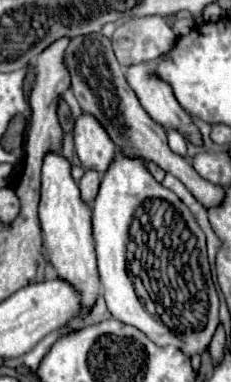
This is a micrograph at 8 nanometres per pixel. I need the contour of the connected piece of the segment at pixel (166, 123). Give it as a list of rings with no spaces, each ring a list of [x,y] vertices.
[[[159,59],[155,61],[147,61],[147,63],[141,63],[141,65],[131,65],[127,67],[127,83],[131,85],[131,89],[135,91],[135,95],[139,97],[143,109],[149,113],[149,117],[153,121],[157,121],[161,127],[165,129],[175,129],[179,131],[181,135],[185,135],[185,131],[189,131],[189,135],[193,135],[193,139],[197,139],[197,125],[191,121],[191,117],[181,109],[181,105],[177,103],[169,83],[161,81],[157,75],[155,75],[155,65],[157,65]]]

